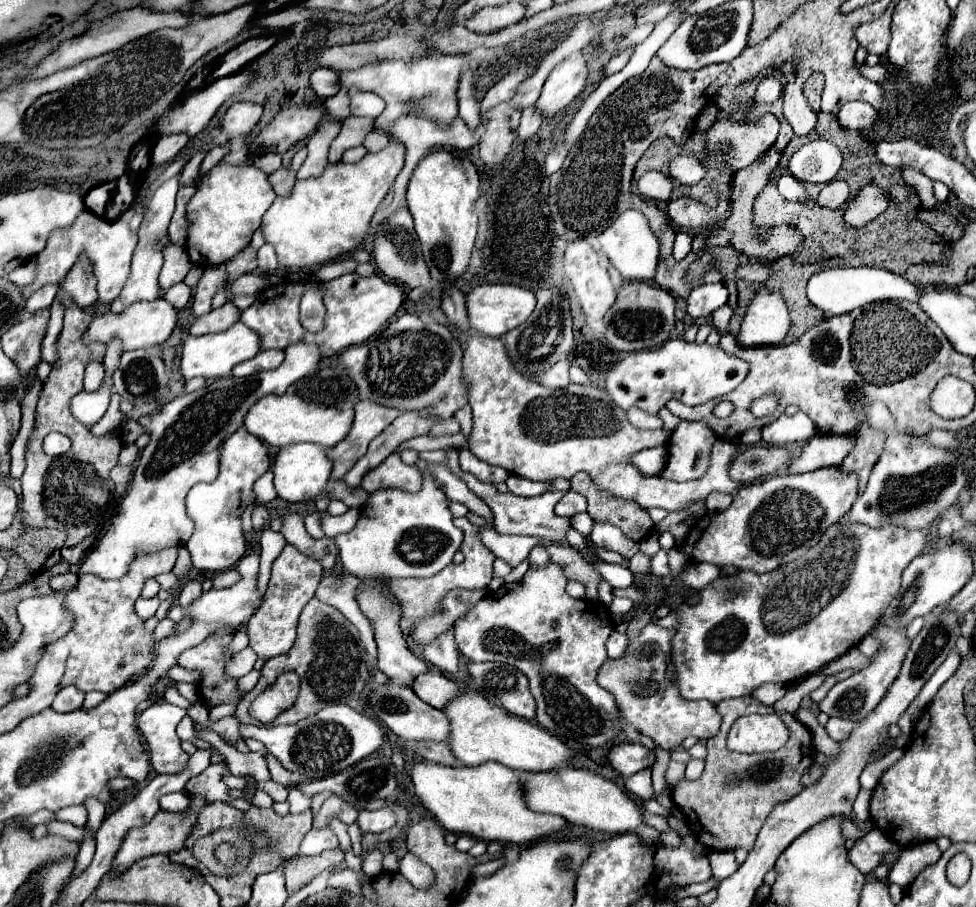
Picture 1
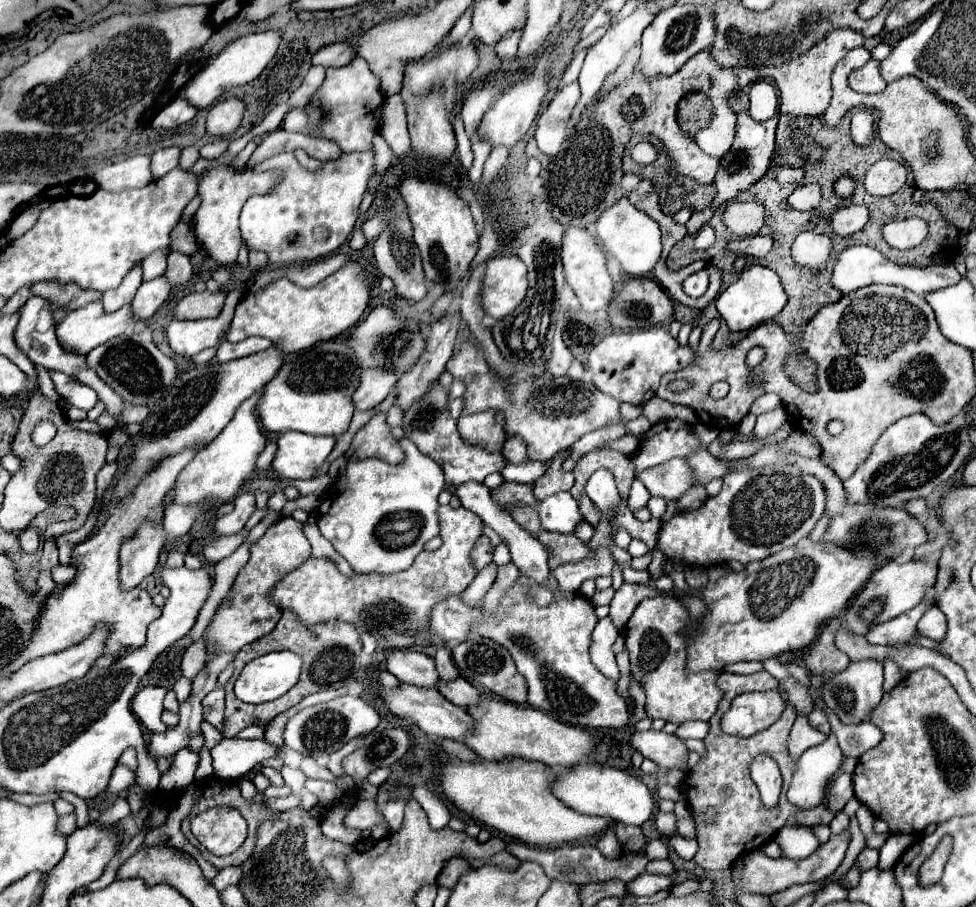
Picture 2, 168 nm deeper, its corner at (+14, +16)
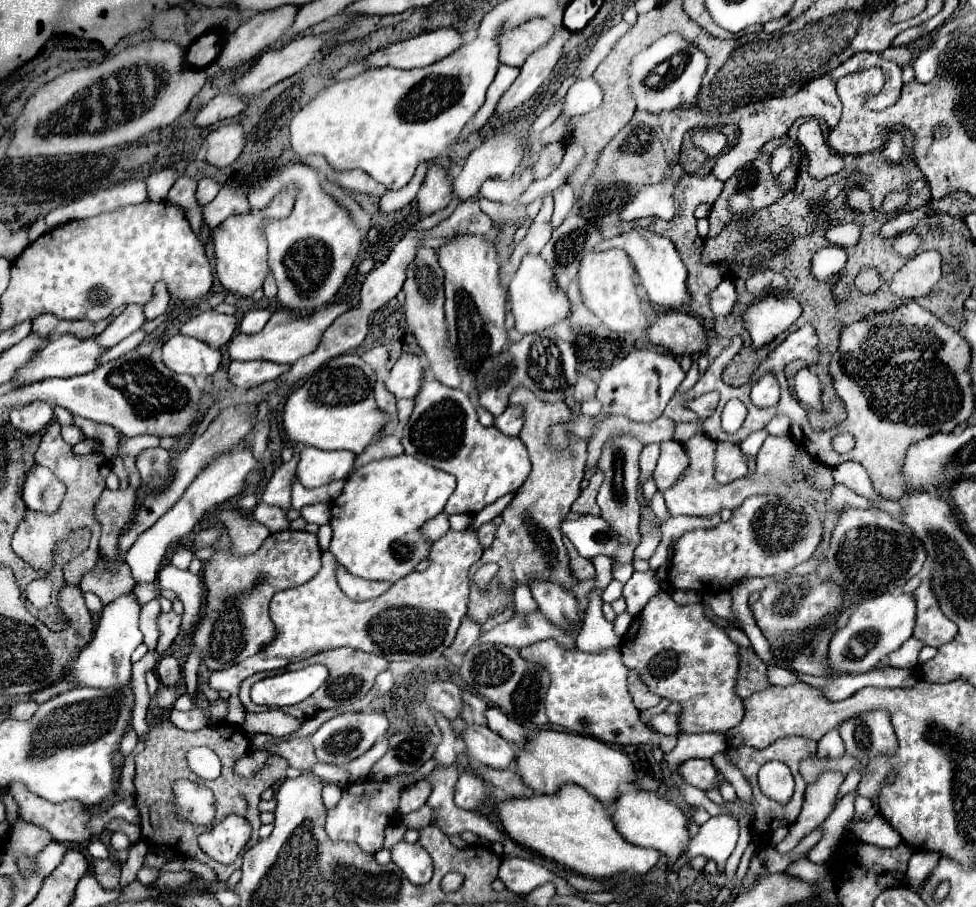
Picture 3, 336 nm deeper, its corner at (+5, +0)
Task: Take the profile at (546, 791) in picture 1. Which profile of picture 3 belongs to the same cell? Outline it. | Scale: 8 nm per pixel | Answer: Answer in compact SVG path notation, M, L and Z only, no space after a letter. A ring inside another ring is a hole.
M634 790L620 794L620 798L610 806L610 814L614 816L616 828L630 844L658 850L670 860L670 864L674 864L686 852L686 846L690 842L688 816L676 804L662 800L652 792Z

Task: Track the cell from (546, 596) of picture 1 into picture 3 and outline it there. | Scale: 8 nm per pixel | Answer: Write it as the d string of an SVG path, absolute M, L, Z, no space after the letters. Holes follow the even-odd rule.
M552 640L536 642L520 650L526 660L540 662L550 672L550 688L546 696L546 714L552 726L568 732L598 738L606 744L654 744L670 752L676 746L676 736L652 732L640 722L640 714L628 692L628 668L620 660L620 650L610 648L598 654L580 650L564 650Z

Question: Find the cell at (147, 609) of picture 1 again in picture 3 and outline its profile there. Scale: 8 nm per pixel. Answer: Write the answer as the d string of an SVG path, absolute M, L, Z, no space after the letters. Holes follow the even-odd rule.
M153 583L141 584L141 591L140 584L136 585L133 589L133 592L136 595L140 605L148 603L149 601L153 600L157 595L157 591Z

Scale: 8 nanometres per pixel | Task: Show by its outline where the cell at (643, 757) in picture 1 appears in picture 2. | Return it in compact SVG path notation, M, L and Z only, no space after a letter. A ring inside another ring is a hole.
M655 730L633 732L629 744L633 750L641 752L643 758L657 762L665 770L675 768L681 760L687 758L687 748L683 746L683 742L675 734L667 732L655 732Z

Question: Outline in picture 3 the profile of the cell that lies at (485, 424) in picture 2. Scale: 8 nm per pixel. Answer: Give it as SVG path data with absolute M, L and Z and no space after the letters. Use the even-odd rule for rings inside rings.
M508 406L500 416L496 416L494 426L500 428L502 434L518 436L520 430L522 430L522 422L524 422L524 408L520 408L520 406Z

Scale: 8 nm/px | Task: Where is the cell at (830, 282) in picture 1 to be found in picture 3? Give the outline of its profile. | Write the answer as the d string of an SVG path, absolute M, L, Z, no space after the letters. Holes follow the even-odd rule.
M864 268L858 276L856 276L856 288L864 294L870 294L870 292L876 292L882 284L882 278L880 274L874 270L874 268Z

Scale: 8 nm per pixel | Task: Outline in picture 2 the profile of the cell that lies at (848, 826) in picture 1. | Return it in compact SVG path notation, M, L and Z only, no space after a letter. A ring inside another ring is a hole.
M721 672L717 676L717 686L723 692L723 698L719 702L719 710L715 712L715 716L709 720L709 734L705 736L705 756L697 762L697 766L693 770L689 770L685 782L683 782L683 792L685 792L685 800L689 802L689 808L695 812L695 832L697 832L697 842L699 842L699 850L695 854L695 862L701 868L707 870L723 870L729 868L733 864L735 858L751 852L753 848L763 846L765 842L769 842L773 838L775 832L779 832L783 826L787 826L787 822L791 818L797 820L799 826L819 826L819 824L829 824L835 816L833 810L829 810L827 806L827 796L831 790L831 784L825 790L825 798L819 806L815 808L807 808L800 810L793 806L787 799L786 793L780 794L780 799L775 808L763 808L761 800L759 800L759 792L753 786L753 780L749 778L749 766L753 762L755 756L759 754L767 754L771 756L781 774L783 774L783 792L786 792L793 780L793 772L797 768L797 760L789 756L787 750L787 740L789 740L789 732L795 720L795 708L791 704L785 706L781 718L777 720L777 724L773 724L769 730L759 732L751 738L739 738L739 736L729 736L723 734L719 728L719 720L723 716L725 706L731 704L731 700L737 694L743 692L765 692L765 690L775 690L779 686L779 682L769 674L769 672L759 672L759 674L749 674L749 676L737 676L737 674L729 674L729 672ZM723 790L729 790L731 794L725 796ZM715 810L715 818L709 822L703 816Z

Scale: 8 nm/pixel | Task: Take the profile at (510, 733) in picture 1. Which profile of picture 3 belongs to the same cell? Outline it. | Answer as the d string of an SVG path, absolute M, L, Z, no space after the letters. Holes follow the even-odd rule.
M558 730L532 732L530 748L518 752L516 772L536 790L536 794L556 794L564 784L578 784L608 806L618 798L620 784L632 784L636 780L636 768L624 752L596 738Z

